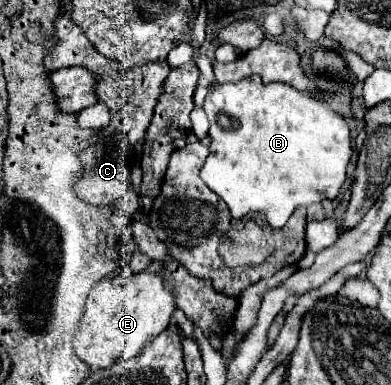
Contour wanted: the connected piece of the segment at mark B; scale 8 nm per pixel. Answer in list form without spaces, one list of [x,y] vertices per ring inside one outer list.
[[[259,75],[239,83],[215,85],[203,105],[209,117],[209,157],[201,169],[201,179],[229,207],[233,219],[261,213],[271,227],[283,227],[301,205],[311,205],[323,197],[335,199],[347,177],[347,163],[353,153],[345,119],[321,99],[293,89],[287,83],[263,83]]]

